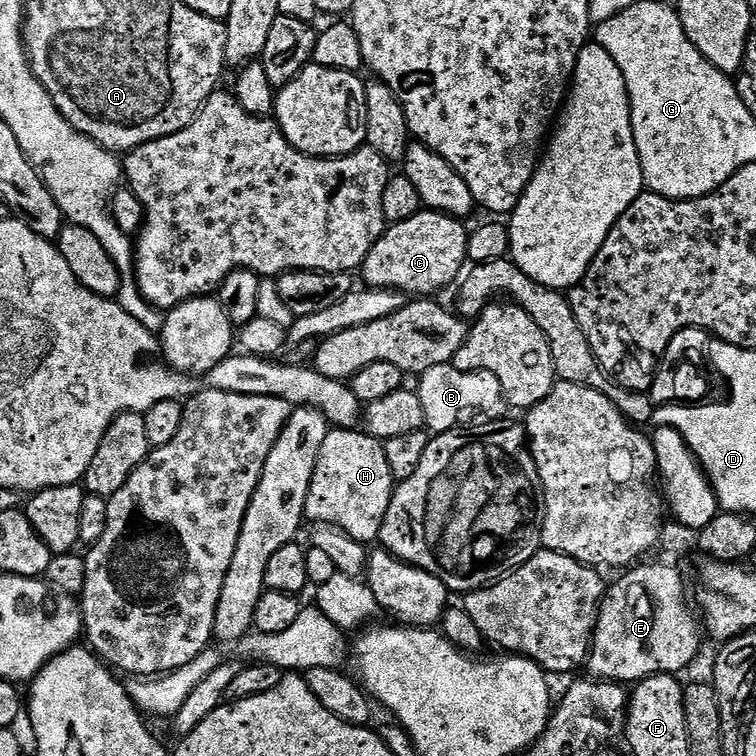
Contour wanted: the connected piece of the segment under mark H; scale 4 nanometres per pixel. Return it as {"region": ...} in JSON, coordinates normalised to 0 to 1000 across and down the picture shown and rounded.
{"region":[[[444,566],[435,570],[415,616],[403,684],[423,696],[448,698],[472,717],[496,716],[519,663],[521,636],[511,611],[508,589],[485,570]]]}

